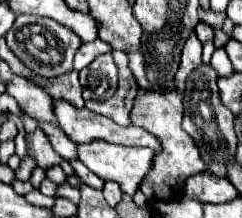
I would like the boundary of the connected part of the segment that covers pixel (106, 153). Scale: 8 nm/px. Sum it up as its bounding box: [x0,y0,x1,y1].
[78,139,154,195]

